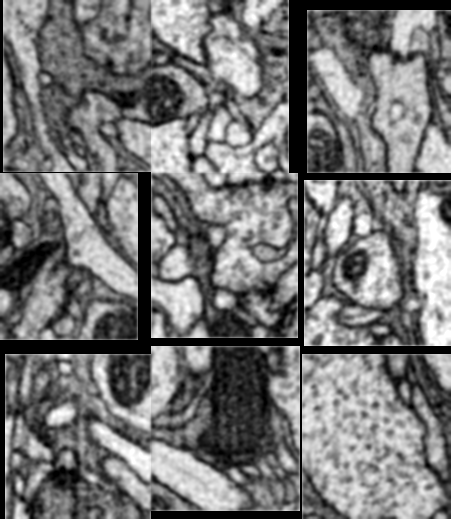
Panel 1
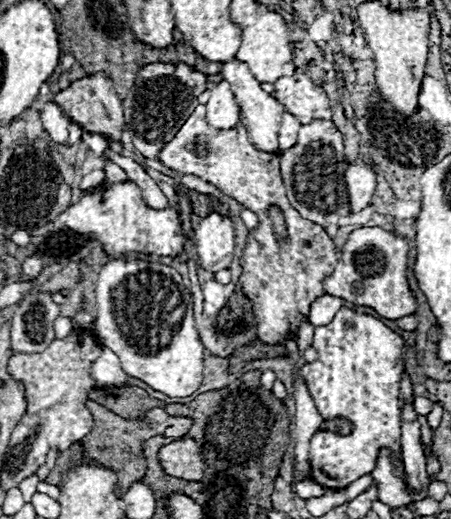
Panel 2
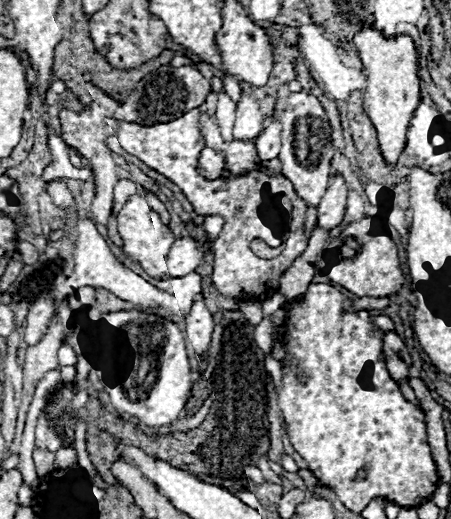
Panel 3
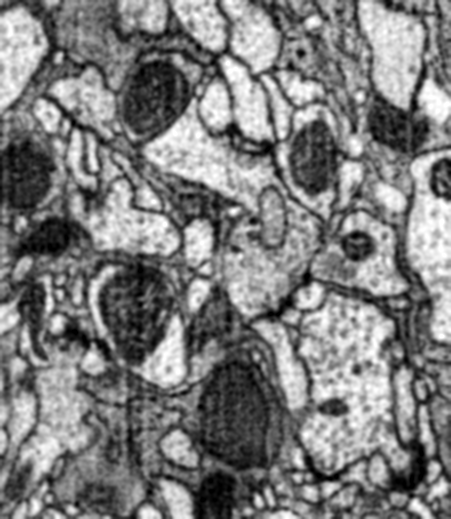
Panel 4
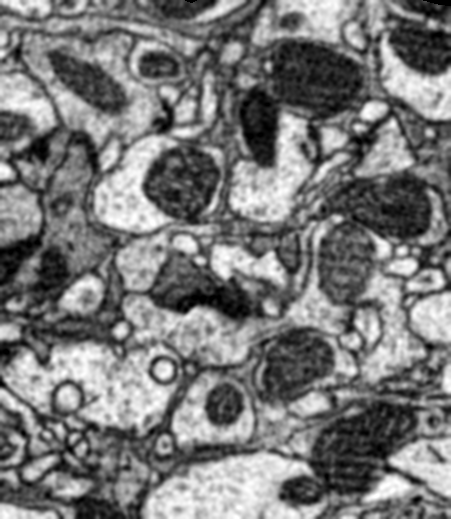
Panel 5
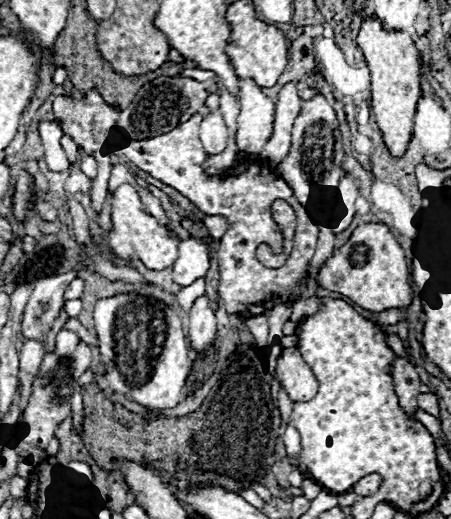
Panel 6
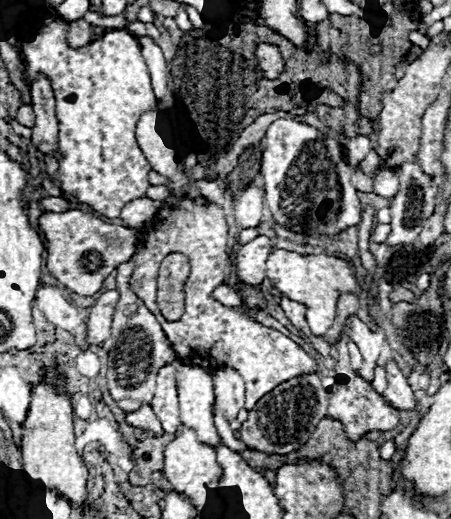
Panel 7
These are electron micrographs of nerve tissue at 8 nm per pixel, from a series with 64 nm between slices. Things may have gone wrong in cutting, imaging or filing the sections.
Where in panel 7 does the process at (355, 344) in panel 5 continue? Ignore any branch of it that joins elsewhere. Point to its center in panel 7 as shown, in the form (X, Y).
(165, 403)

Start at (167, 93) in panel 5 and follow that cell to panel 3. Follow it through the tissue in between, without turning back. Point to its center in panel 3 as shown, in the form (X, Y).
(67, 356)

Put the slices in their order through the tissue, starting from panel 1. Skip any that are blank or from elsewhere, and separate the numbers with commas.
1, 3, 6, 7, 4, 2, 5

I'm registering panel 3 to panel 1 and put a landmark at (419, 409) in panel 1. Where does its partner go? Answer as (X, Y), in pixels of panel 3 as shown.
(416, 395)

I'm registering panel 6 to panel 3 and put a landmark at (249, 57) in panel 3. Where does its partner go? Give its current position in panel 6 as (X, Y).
(257, 62)

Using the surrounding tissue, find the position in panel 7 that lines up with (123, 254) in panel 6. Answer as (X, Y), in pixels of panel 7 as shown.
(326, 264)

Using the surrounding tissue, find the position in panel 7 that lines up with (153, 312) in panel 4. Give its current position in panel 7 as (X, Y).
(293, 197)

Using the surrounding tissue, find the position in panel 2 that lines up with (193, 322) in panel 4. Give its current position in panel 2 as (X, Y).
(206, 333)

